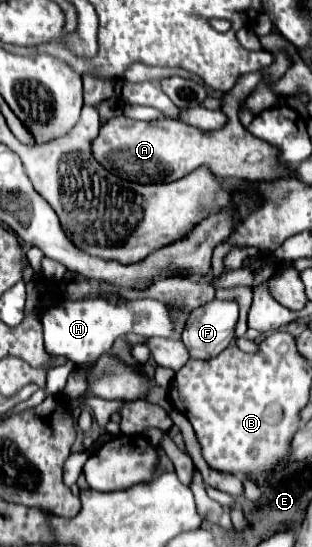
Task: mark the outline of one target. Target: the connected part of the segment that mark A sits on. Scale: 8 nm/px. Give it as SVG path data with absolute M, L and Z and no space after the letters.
M260 71L242 75L225 97L221 111L228 116L227 125L219 131L201 131L187 123L175 119L155 119L155 121L135 121L125 115L105 121L99 135L91 143L93 157L117 177L133 183L171 183L177 181L197 167L209 167L215 177L223 179L253 179L253 181L273 181L287 177L291 173L289 165L279 165L277 149L269 143L253 137L238 117L238 110L250 93L262 80Z

